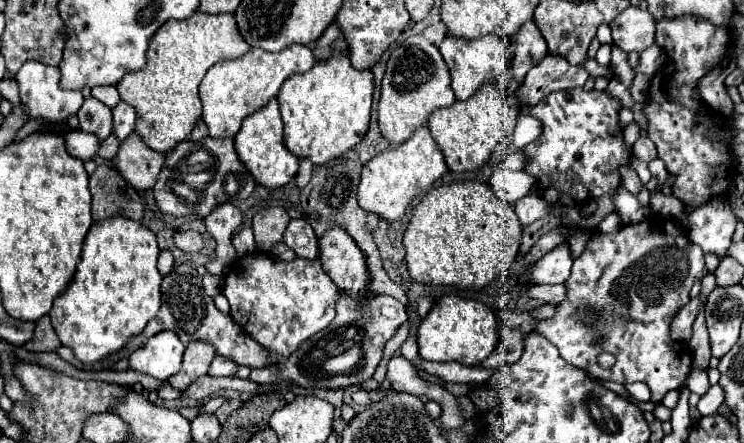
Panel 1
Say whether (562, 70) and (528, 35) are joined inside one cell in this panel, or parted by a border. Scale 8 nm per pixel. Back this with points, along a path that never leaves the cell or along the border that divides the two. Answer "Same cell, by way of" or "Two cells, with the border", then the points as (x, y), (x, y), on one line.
Two cells, with the border (518, 84), (524, 82), (529, 70), (532, 70), (533, 66), (541, 62), (548, 53)

